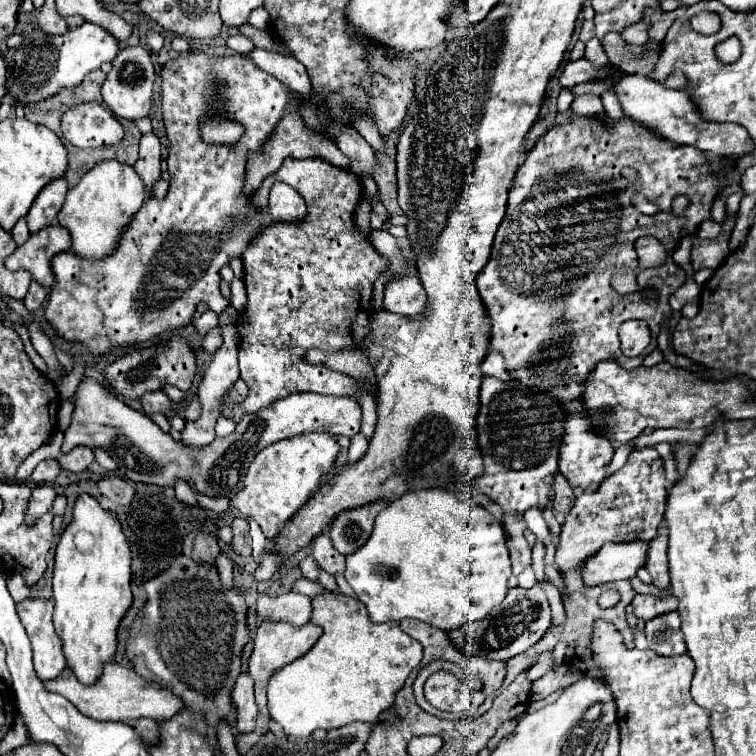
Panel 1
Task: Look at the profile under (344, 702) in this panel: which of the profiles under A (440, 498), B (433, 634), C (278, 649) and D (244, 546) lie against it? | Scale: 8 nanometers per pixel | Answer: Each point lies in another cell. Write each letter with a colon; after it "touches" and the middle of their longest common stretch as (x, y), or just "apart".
A: touches (368, 614)
B: touches (414, 639)
C: touches (290, 662)
D: apart

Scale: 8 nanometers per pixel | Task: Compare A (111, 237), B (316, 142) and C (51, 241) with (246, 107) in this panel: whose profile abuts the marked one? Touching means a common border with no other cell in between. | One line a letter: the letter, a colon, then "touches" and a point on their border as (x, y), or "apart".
A: touches (118, 244)
B: touches (259, 147)
C: touches (51, 268)

